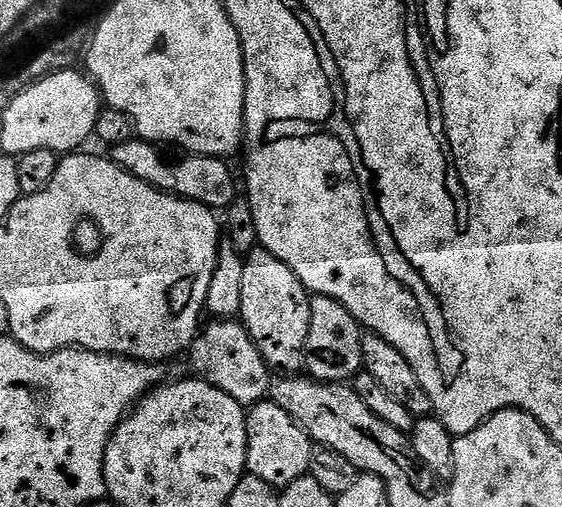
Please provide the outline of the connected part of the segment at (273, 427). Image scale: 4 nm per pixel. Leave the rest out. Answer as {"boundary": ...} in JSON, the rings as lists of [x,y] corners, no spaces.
{"boundary":[[[271,400],[256,403],[247,411],[248,415],[248,465],[247,473],[258,476],[258,480],[266,480],[266,484],[277,488],[283,488],[290,485],[294,480],[305,477],[312,468],[312,451],[314,443],[309,438],[308,433],[302,429],[295,420],[286,412],[282,412],[282,408],[278,408],[278,404],[274,404]]]}

